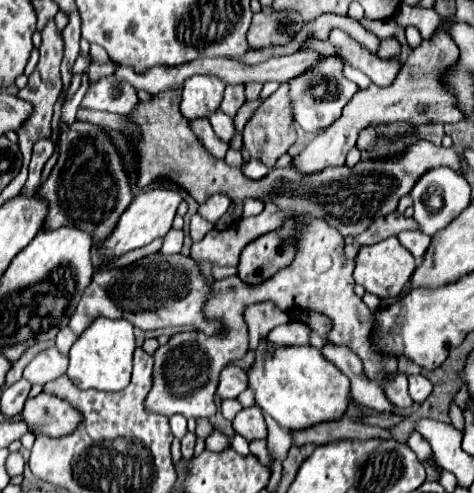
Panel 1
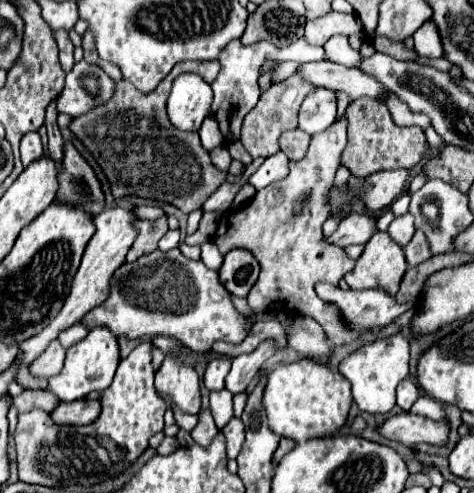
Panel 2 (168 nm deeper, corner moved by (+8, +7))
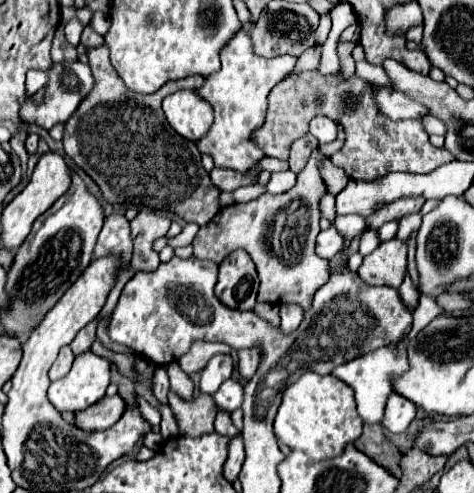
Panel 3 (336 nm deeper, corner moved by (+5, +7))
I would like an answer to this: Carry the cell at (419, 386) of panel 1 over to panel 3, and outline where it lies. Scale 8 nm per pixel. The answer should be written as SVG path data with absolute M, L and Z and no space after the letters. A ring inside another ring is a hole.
M391 393L387 407L385 407L385 417L381 423L391 433L401 433L409 427L409 423L415 419L415 415L417 415L417 407L413 401L407 401L399 393Z

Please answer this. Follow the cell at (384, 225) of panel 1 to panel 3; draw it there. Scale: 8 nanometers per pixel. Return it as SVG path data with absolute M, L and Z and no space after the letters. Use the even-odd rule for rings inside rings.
M329 227L317 235L317 255L323 259L333 259L343 249L343 243L345 237L335 227Z

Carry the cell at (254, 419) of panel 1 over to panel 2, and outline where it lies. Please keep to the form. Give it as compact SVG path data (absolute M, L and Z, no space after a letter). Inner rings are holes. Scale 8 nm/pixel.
M230 419L230 423L222 429L224 437L226 437L226 453L228 453L228 459L236 459L236 455L240 453L242 449L242 443L244 443L244 425L240 419Z

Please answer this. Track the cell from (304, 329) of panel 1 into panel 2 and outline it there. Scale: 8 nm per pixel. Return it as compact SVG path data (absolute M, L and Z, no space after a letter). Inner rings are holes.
M266 341L264 345L260 345L260 349L256 349L256 353L234 357L232 369L230 369L228 377L226 377L226 389L232 395L244 393L246 387L250 385L250 381L254 379L254 375L260 371L262 363L268 357L272 357L274 353L276 353L276 349L272 349L272 341Z

